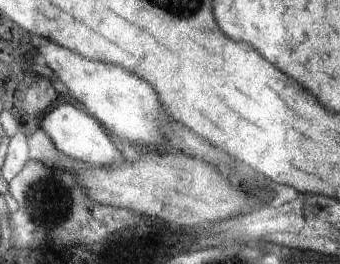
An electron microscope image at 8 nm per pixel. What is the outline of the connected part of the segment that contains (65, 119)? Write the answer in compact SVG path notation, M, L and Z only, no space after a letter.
M55 103L49 113L45 113L40 118L40 129L43 129L53 141L53 145L61 153L65 153L71 159L85 161L85 163L97 163L97 165L113 165L121 161L119 151L113 147L109 135L105 129L95 121L94 117L89 117L85 111L69 105L69 103Z

